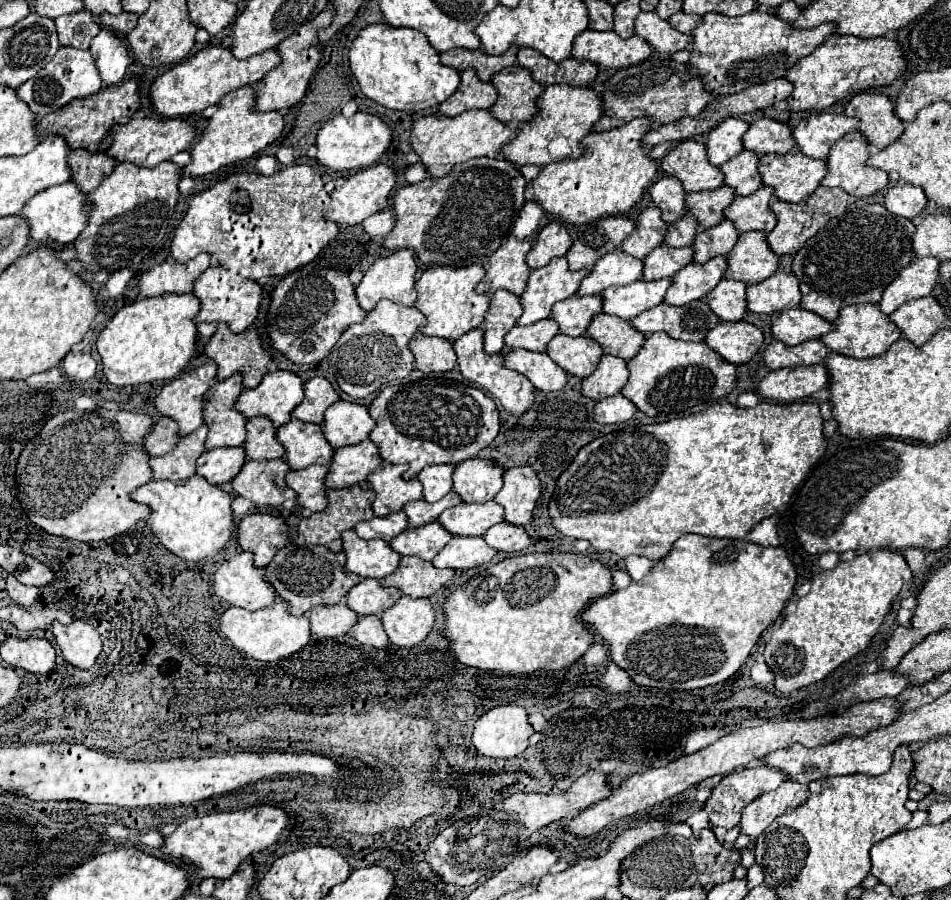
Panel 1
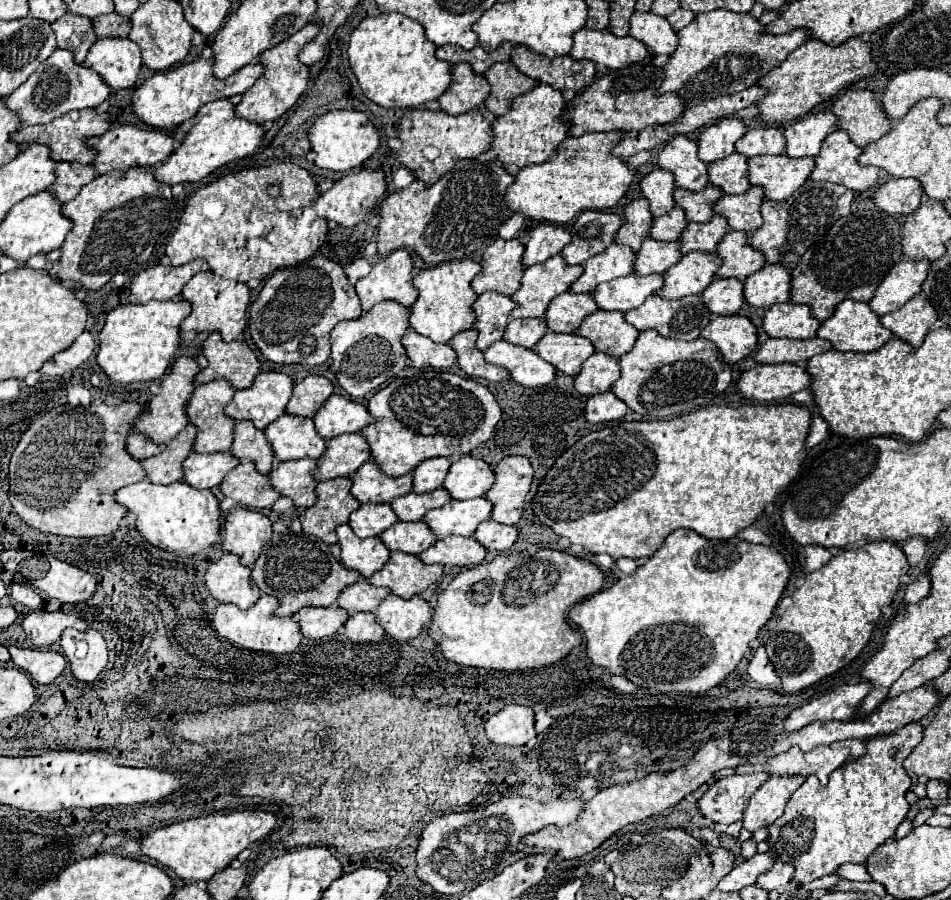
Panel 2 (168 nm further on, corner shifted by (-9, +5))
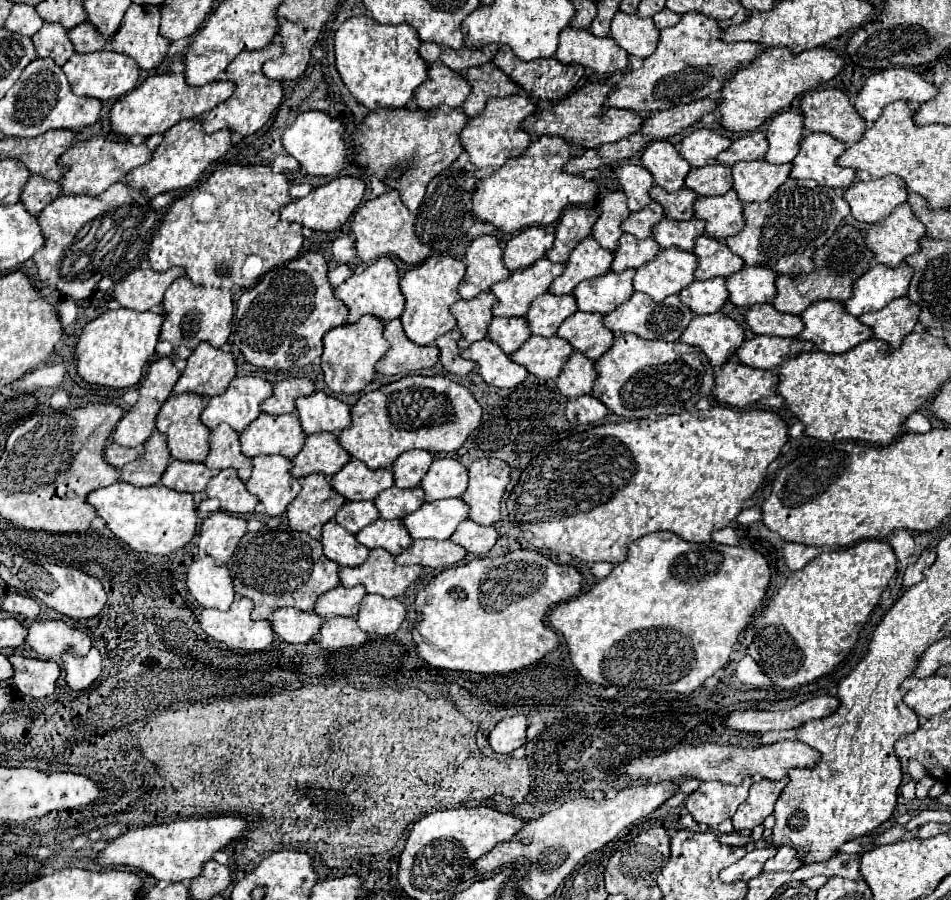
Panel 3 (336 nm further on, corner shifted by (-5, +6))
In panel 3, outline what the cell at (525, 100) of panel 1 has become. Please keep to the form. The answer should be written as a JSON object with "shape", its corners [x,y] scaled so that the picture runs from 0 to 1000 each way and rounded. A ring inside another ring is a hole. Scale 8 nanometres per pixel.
{"shape":[[[517,69],[513,71],[507,71],[507,73],[501,73],[501,76],[494,76],[488,80],[488,87],[494,91],[496,96],[496,102],[494,107],[490,109],[490,113],[486,116],[486,122],[492,131],[498,131],[503,129],[509,118],[511,118],[511,111],[513,109],[519,109],[519,107],[538,107],[538,104],[545,104],[549,102],[528,78],[524,78]]]}

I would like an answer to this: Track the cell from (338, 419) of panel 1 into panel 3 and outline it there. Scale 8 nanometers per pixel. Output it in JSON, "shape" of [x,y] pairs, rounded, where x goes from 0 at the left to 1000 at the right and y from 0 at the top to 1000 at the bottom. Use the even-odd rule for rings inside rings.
{"shape":[[[341,436],[311,444],[311,460],[322,482],[355,480],[368,473],[368,451]]]}

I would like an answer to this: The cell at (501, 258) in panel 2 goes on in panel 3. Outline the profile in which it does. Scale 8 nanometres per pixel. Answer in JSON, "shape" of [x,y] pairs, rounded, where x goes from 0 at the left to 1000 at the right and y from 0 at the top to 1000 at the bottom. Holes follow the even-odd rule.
{"shape":[[[503,262],[490,273],[490,307],[482,318],[486,333],[513,324],[517,316],[532,311],[536,302],[528,291],[528,273],[519,262]]]}

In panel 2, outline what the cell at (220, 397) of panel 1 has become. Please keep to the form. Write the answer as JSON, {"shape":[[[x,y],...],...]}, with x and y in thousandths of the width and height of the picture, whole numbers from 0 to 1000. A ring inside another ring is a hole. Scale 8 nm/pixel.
{"shape":[[[227,421],[221,423],[217,428],[208,428],[200,448],[198,448],[198,466],[200,470],[206,470],[208,486],[204,492],[204,501],[206,503],[229,503],[229,501],[242,501],[244,492],[246,492],[246,466],[242,466],[236,459],[236,450],[246,441],[246,430],[242,430],[242,426],[238,426],[238,421]]]}

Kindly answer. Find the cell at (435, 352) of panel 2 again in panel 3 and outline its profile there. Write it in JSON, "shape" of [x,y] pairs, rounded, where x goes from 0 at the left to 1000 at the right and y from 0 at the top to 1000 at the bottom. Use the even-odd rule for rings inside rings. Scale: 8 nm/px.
{"shape":[[[419,353],[404,360],[404,376],[410,380],[410,389],[404,393],[402,400],[397,400],[395,416],[427,418],[429,413],[452,409],[461,402],[461,387],[456,382],[440,384],[429,378]]]}

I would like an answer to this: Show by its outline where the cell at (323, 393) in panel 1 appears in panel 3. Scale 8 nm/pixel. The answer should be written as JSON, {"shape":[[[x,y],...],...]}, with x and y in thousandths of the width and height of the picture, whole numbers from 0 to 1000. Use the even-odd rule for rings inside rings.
{"shape":[[[301,420],[288,427],[288,438],[275,447],[275,458],[280,460],[303,460],[309,458],[309,447],[315,440],[326,440],[330,427],[324,420]]]}

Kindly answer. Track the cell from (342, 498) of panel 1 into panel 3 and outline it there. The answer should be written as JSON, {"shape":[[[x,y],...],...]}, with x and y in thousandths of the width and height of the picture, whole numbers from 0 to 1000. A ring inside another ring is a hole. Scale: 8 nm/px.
{"shape":[[[326,527],[313,536],[318,544],[301,564],[303,582],[307,589],[326,593],[326,598],[336,598],[341,580],[349,578],[364,556],[347,542],[341,527]]]}

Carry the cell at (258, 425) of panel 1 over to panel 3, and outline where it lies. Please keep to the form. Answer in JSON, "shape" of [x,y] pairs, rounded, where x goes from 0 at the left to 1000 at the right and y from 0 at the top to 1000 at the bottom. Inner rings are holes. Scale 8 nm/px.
{"shape":[[[231,471],[229,476],[223,478],[223,482],[221,482],[221,504],[217,507],[215,516],[219,520],[227,520],[227,522],[246,520],[250,524],[250,531],[254,531],[254,533],[263,531],[263,522],[265,522],[263,509],[252,502],[250,480],[246,480],[238,471]]]}

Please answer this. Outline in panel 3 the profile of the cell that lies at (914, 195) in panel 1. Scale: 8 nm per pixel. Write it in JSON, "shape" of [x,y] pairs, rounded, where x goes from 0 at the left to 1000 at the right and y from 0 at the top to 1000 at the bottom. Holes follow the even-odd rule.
{"shape":[[[930,196],[911,202],[898,202],[890,209],[887,222],[894,227],[902,247],[925,247],[942,229],[953,224],[953,207],[944,196]]]}

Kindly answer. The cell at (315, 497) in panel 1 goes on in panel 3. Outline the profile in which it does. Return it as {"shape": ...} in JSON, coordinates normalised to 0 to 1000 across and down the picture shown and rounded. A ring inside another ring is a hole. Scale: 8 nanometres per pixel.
{"shape":[[[267,507],[265,529],[259,533],[259,544],[271,553],[282,573],[292,573],[305,556],[315,547],[313,533],[303,524],[305,511],[299,507]]]}

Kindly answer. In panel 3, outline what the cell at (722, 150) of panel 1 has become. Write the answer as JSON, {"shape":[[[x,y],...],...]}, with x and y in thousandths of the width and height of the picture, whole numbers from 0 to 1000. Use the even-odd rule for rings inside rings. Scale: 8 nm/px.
{"shape":[[[730,144],[715,160],[717,176],[728,187],[740,187],[753,180],[753,173],[770,160],[768,153],[749,144]]]}

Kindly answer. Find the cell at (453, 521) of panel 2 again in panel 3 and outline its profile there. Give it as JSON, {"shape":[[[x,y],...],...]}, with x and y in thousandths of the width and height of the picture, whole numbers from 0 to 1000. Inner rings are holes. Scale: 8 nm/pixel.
{"shape":[[[484,553],[446,558],[437,569],[423,576],[433,598],[471,600],[479,584],[492,576],[492,562]]]}

